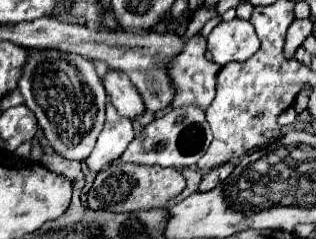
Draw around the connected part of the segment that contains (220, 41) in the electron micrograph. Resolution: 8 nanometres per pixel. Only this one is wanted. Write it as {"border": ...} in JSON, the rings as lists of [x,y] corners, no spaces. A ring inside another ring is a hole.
{"border":[[[232,19],[222,21],[208,35],[208,51],[216,65],[226,65],[230,61],[246,61],[260,49],[260,40],[250,21]]]}

